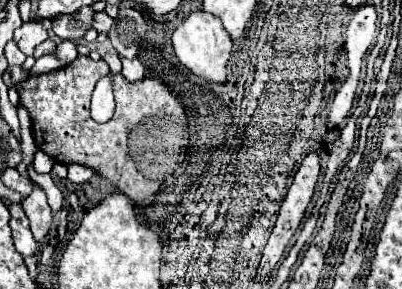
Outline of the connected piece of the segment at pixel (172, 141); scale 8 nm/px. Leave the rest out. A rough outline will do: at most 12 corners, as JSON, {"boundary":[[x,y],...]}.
{"boundary":[[89,56],[21,82],[39,150],[93,168],[139,202],[179,154],[181,102],[157,78]]}

